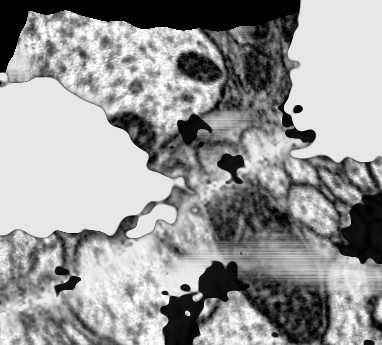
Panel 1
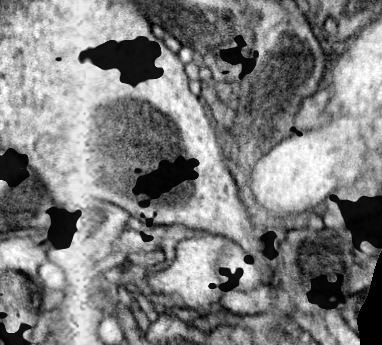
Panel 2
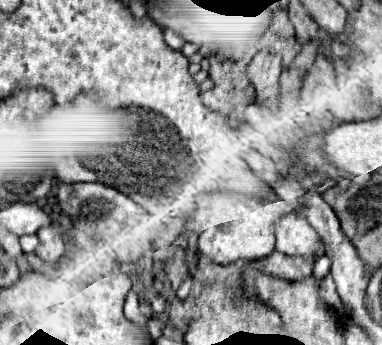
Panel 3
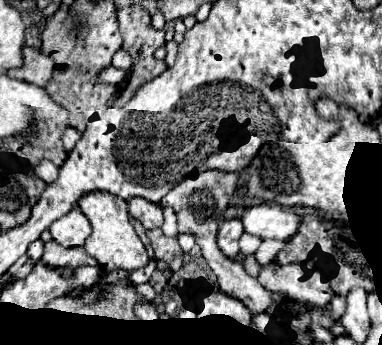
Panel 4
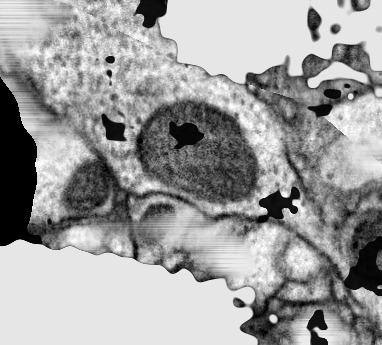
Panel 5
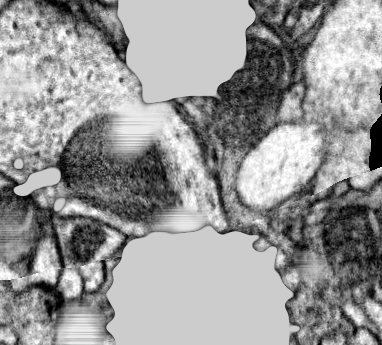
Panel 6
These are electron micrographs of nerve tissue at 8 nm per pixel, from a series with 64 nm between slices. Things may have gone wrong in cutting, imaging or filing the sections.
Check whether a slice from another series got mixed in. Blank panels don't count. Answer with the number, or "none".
1

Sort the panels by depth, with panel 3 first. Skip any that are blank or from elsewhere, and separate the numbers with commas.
3, 4, 5, 2, 6

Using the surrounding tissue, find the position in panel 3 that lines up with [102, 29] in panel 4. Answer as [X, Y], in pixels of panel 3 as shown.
[277, 69]

